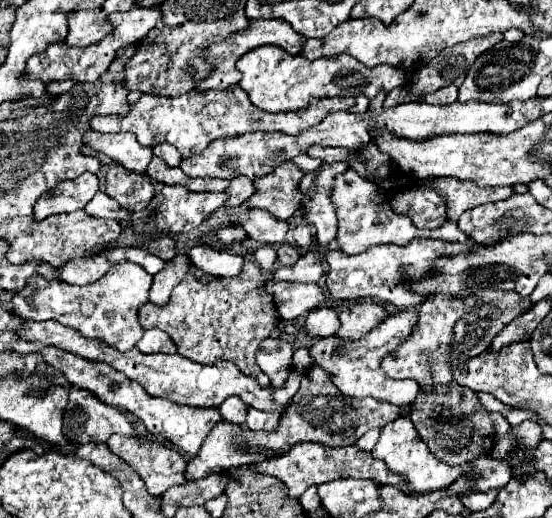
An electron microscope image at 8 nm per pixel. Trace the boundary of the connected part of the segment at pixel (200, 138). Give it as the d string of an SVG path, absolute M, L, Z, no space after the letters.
M233 86L229 90L191 90L179 98L167 98L167 96L155 96L155 94L143 94L135 104L131 104L131 110L127 116L93 116L91 118L91 130L97 132L133 132L137 140L143 146L153 148L155 144L169 142L173 144L183 158L201 154L213 140L217 138L231 138L245 132L285 132L289 136L301 134L303 130L319 124L327 114L333 112L353 112L353 114L365 114L369 108L369 98L349 96L349 98L311 98L309 106L303 110L293 112L265 112L251 104L247 94Z

